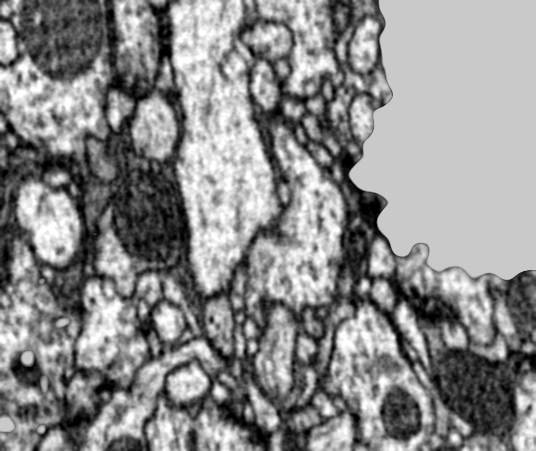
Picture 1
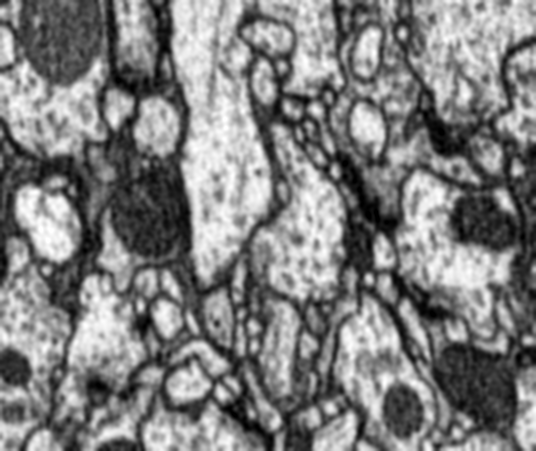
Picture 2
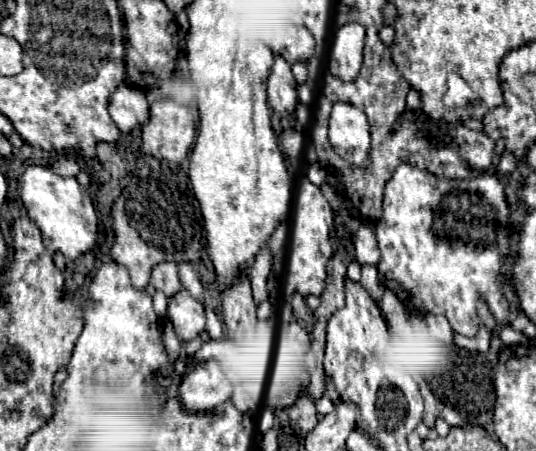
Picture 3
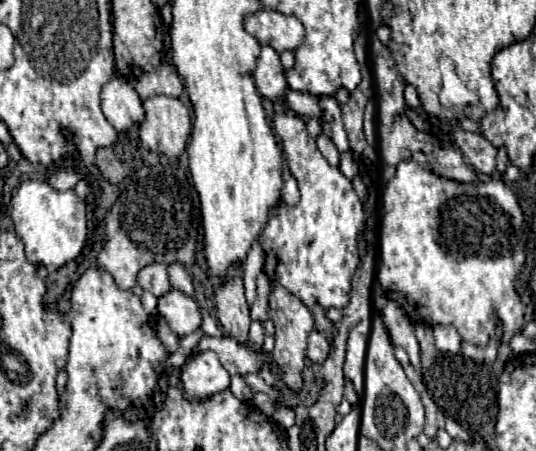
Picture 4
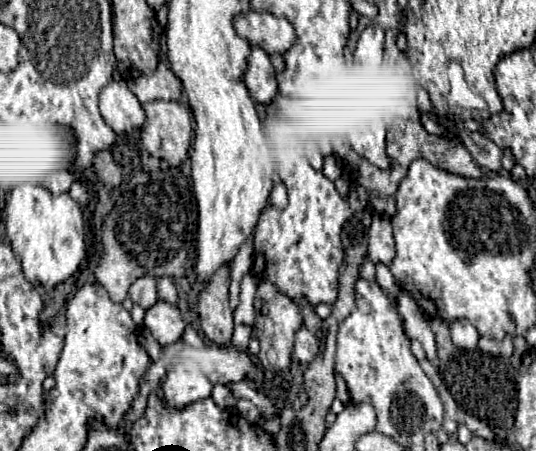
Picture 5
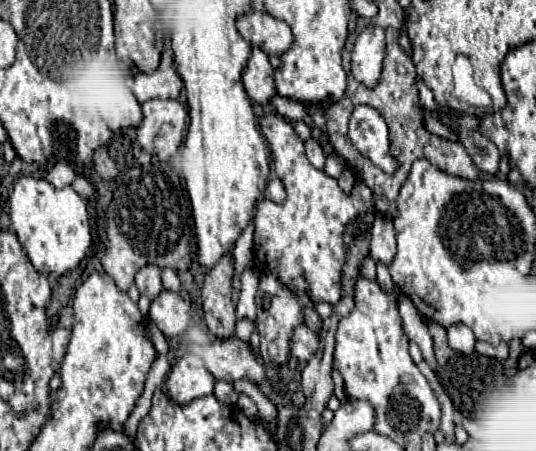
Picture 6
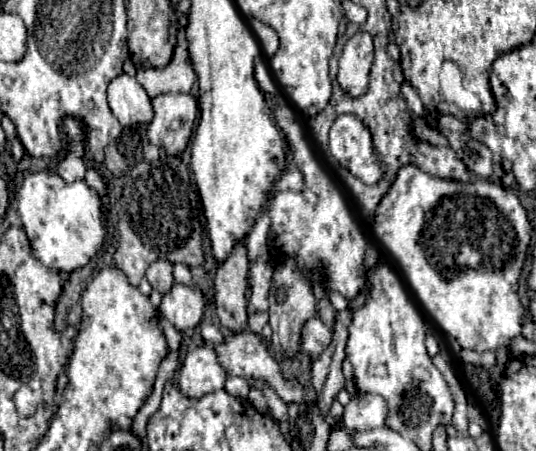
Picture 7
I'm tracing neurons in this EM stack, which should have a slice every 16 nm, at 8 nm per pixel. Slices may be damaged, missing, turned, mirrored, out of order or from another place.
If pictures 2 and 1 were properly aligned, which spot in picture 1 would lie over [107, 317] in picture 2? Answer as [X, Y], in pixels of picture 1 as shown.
[111, 321]

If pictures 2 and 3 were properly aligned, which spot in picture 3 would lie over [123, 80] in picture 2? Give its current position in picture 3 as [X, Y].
[135, 85]

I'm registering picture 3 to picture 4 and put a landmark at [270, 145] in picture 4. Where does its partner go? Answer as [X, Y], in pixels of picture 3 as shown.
[276, 161]

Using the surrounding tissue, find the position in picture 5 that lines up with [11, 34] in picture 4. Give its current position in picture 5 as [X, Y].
[17, 37]

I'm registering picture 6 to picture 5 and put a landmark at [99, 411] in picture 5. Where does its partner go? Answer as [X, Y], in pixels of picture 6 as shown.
[105, 410]

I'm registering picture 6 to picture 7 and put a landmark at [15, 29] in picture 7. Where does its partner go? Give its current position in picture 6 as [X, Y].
[5, 34]

